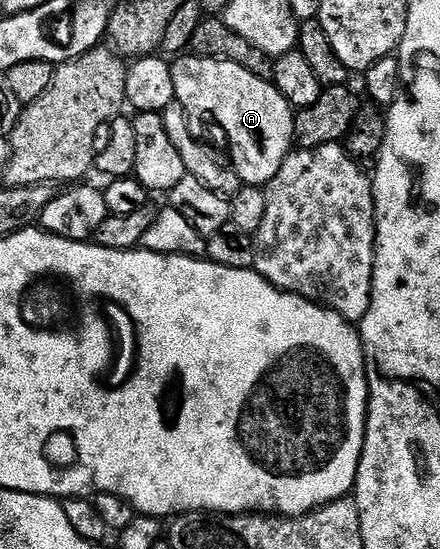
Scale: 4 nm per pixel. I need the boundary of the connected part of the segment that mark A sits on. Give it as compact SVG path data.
M180 55L171 62L171 67L176 101L189 114L205 113L216 120L217 127L224 132L224 137L228 140L228 149L232 152L230 164L241 182L246 185L267 186L268 182L274 179L274 175L278 175L285 157L294 149L296 118L292 104L276 90L271 80L246 71L246 67L238 63L219 61L213 57Z

